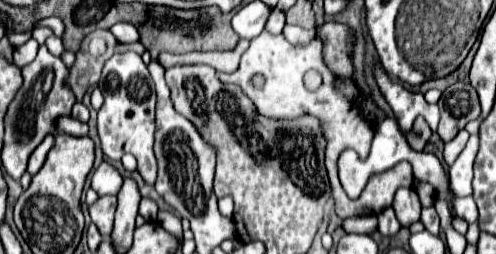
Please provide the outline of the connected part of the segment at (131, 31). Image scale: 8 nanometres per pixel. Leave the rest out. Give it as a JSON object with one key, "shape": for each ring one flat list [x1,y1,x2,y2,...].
{"shape":[[116,24,110,28,112,34,116,36,118,42,130,42,130,40,138,40,138,30,132,24]]}

